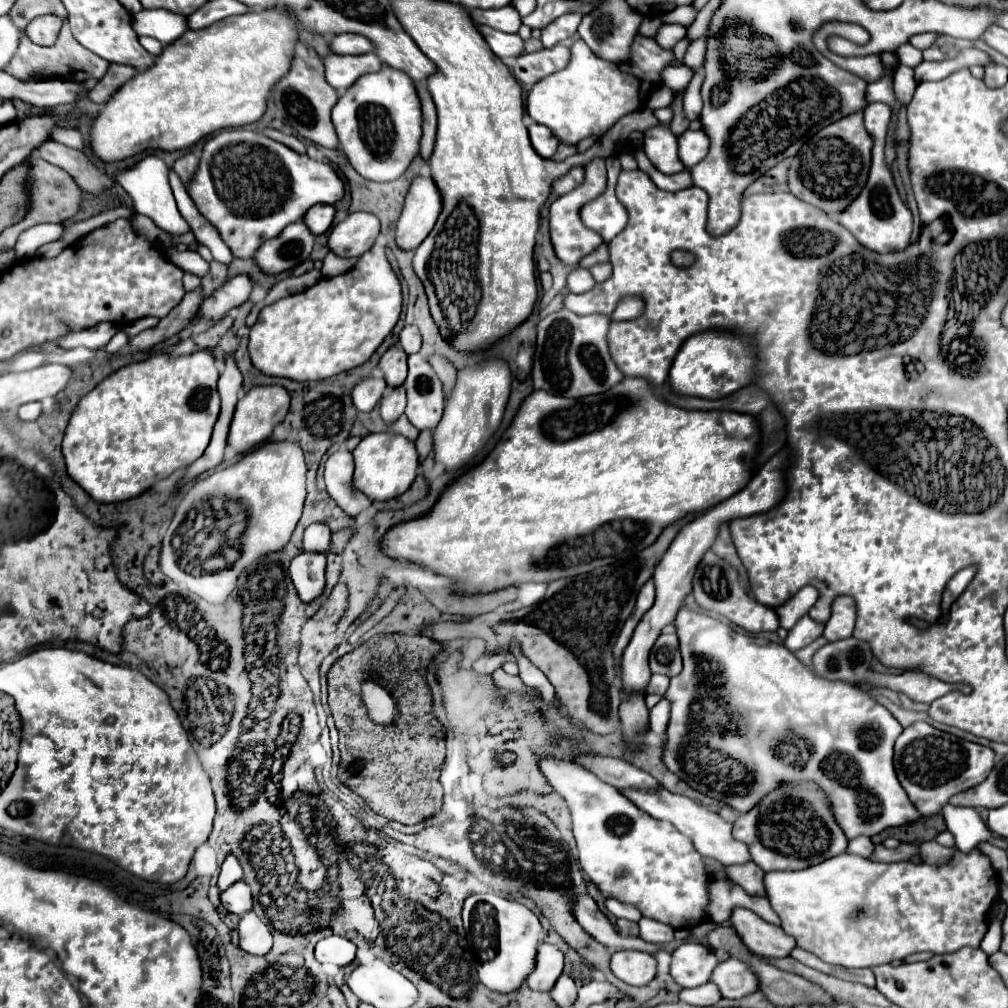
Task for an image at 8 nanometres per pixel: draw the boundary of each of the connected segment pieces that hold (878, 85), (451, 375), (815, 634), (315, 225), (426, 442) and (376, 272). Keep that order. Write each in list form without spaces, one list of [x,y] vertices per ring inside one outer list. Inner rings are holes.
[[[881,78],[879,82],[871,82],[867,86],[867,102],[887,102],[893,106],[893,114],[899,110],[899,104],[893,96],[893,86],[891,86],[891,78]]]
[[[431,354],[431,356],[429,356],[429,364],[435,368],[437,376],[439,376],[441,382],[443,382],[445,398],[449,398],[449,392],[451,392],[453,382],[455,382],[455,368],[453,368],[453,364],[451,364],[445,356],[441,356],[441,354]]]
[[[807,614],[803,618],[797,620],[797,624],[789,630],[789,636],[785,638],[785,646],[795,652],[799,648],[805,648],[807,644],[811,644],[815,638],[819,638],[823,634],[825,624],[809,618]]]
[[[317,204],[317,206],[313,206],[311,210],[305,212],[303,222],[309,226],[309,230],[313,230],[313,234],[323,234],[331,226],[333,214],[335,214],[333,206]]]
[[[423,430],[417,438],[417,450],[419,450],[419,456],[421,456],[421,462],[425,460],[425,456],[431,452],[433,448],[433,434],[431,430]]]
[[[377,242],[373,244],[371,250],[367,250],[359,258],[357,266],[349,274],[321,278],[315,286],[307,288],[305,292],[291,294],[261,308],[259,320],[251,328],[251,336],[249,336],[249,354],[253,366],[259,368],[263,374],[293,378],[299,382],[325,380],[339,372],[347,372],[355,366],[361,366],[373,356],[377,346],[397,324],[401,314],[401,304],[403,304],[401,282],[393,272],[383,246]]]

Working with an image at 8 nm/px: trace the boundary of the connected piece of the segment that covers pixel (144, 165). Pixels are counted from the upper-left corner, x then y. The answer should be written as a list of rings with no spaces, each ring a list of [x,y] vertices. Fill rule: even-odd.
[[[147,156],[139,164],[135,164],[131,170],[117,174],[117,180],[125,188],[125,192],[133,198],[133,208],[135,208],[137,214],[149,216],[161,230],[165,230],[169,234],[189,232],[189,224],[181,216],[177,204],[175,204],[171,186],[169,186],[169,168],[165,166],[165,162],[161,158]]]

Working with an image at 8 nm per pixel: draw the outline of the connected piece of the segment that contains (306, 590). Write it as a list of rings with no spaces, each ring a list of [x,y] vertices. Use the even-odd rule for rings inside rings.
[[[301,550],[291,560],[289,572],[301,600],[311,602],[325,586],[325,554],[305,554],[305,550]]]

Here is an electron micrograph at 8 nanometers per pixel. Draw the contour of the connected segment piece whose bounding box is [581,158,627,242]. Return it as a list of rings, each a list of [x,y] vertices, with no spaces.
[[[607,158],[607,188],[601,196],[597,196],[593,202],[587,202],[581,208],[581,220],[587,228],[601,234],[605,242],[609,242],[613,236],[617,236],[625,224],[627,224],[627,210],[615,196],[615,184],[617,176],[621,172],[617,158]]]

